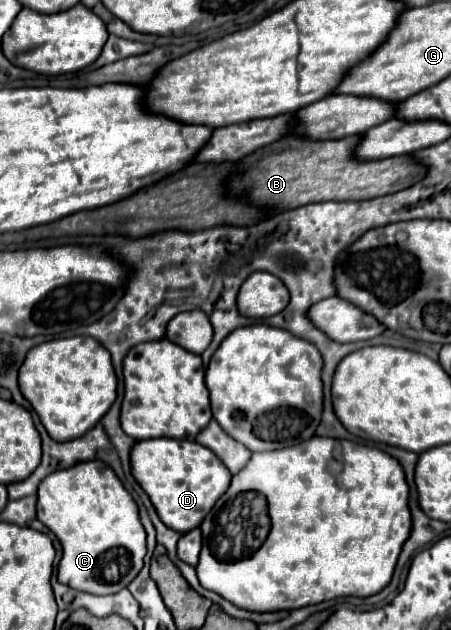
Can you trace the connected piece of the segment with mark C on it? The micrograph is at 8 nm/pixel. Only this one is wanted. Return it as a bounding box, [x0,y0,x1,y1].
[36,461,146,595]

